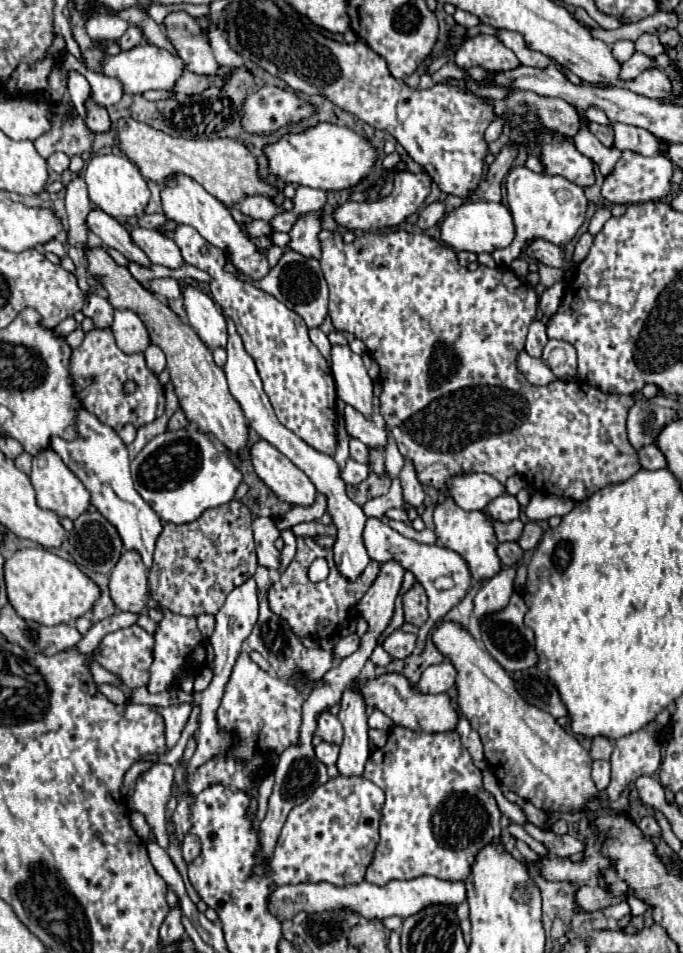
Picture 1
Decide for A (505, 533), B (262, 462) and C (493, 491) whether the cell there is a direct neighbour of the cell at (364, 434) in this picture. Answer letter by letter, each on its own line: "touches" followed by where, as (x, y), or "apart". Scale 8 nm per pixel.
A: apart
B: apart
C: apart

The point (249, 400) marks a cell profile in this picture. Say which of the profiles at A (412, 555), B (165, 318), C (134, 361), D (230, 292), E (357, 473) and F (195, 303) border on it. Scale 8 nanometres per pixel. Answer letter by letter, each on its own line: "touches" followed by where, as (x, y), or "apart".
A: touches (362, 540)
B: touches (234, 397)
C: apart
D: touches (269, 398)
E: touches (341, 477)
F: touches (227, 333)

